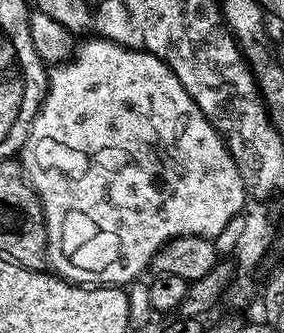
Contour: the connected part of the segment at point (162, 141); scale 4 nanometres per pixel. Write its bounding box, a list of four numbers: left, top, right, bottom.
[23,38,247,286]

